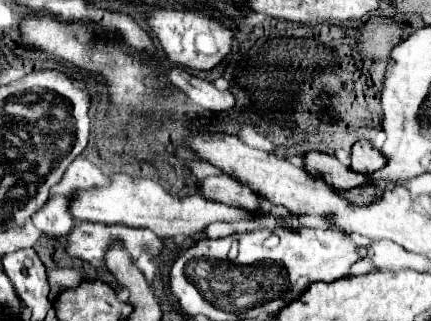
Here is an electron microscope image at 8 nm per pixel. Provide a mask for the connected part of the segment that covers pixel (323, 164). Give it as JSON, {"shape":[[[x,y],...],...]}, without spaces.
{"shape":[[[323,152],[305,154],[305,168],[307,172],[323,178],[327,184],[341,188],[341,190],[351,190],[355,186],[367,186],[367,182],[371,182],[367,174],[355,174],[351,168],[341,164],[335,156],[323,154]]]}

